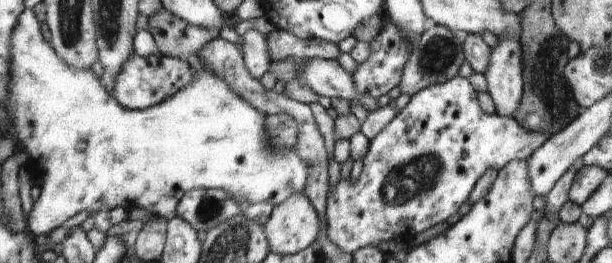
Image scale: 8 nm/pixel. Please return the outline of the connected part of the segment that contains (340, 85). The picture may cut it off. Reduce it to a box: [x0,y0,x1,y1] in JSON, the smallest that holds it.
[298,58,379,112]

